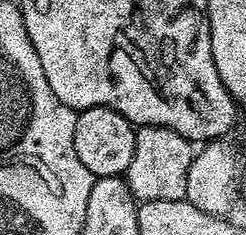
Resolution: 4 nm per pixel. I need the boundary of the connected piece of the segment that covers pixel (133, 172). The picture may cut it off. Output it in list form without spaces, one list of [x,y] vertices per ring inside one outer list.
[[[143,126],[135,136],[135,156],[124,172],[124,179],[138,203],[151,200],[182,200],[187,192],[187,172],[195,155],[190,139],[162,126]]]

